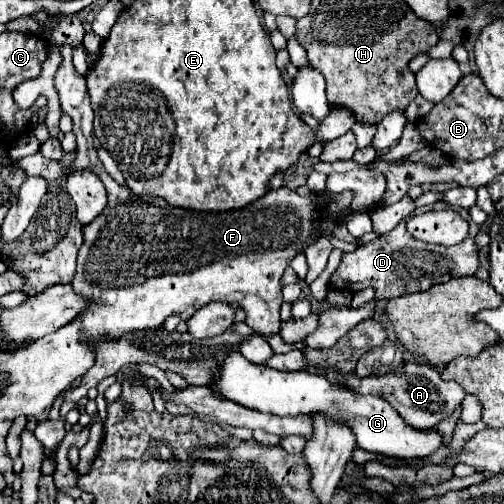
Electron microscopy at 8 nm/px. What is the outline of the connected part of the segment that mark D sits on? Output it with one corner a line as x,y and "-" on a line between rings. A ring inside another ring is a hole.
401,220
389,234
379,236
365,246
357,246
357,250
353,252
344,253
339,268
333,272
331,286
349,292
373,288
377,300
389,300
401,294
423,292
435,284
449,282
451,278
473,276
477,272
479,260
475,248
475,234
479,232
479,226
473,220
469,220
469,236
455,246
421,242
407,232
405,222
407,220

